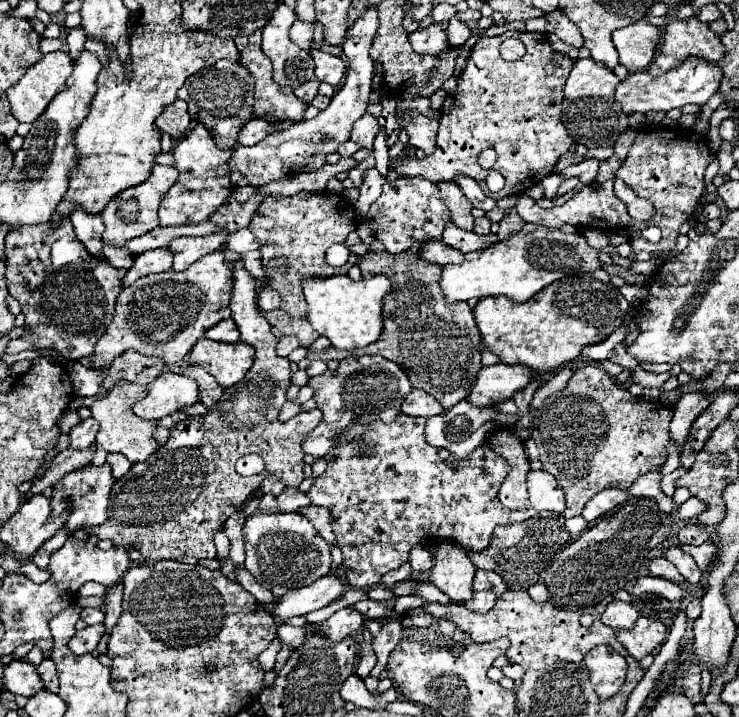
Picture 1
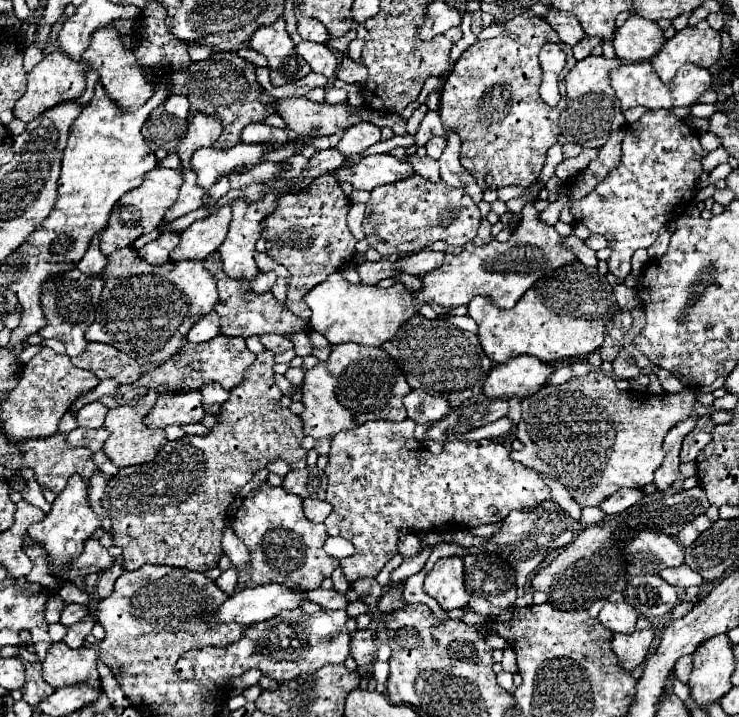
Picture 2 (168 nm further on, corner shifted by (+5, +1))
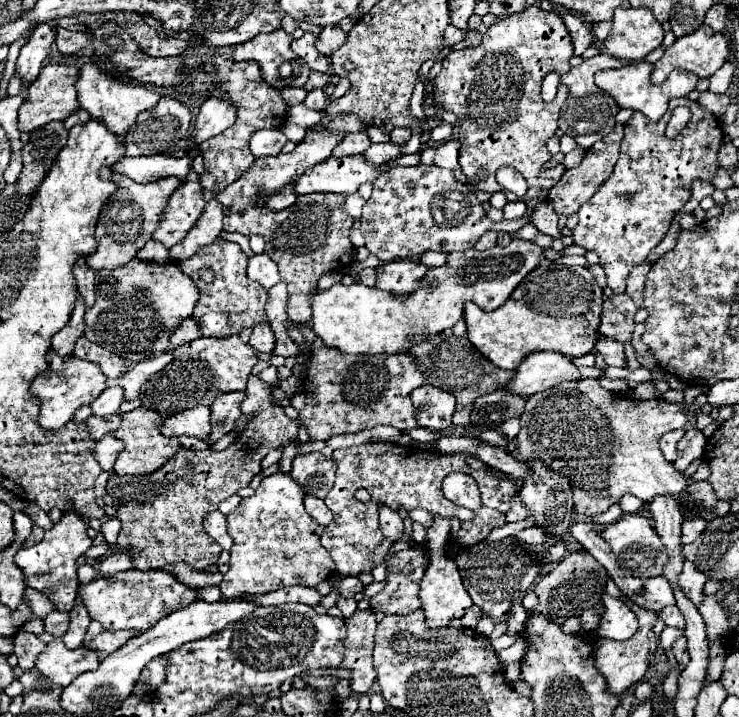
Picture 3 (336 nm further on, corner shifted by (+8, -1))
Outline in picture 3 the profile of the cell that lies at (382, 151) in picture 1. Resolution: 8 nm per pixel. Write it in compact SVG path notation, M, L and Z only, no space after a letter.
M419 163L415 167L391 167L375 181L373 195L363 205L361 233L369 253L387 263L393 259L417 259L425 251L467 251L475 247L487 229L515 233L527 223L531 223L531 215L523 215L515 221L503 219L491 223L475 193L467 193L463 183L455 181L453 173Z

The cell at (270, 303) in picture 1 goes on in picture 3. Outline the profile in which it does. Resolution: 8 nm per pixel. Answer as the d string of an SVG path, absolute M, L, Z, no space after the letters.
M255 255L249 259L249 267L247 267L247 277L251 281L261 283L263 287L271 289L275 283L279 283L279 271L277 265L267 257L267 255Z

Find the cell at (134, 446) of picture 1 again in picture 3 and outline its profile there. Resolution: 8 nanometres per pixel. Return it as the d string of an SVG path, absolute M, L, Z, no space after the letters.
M139 407L135 411L129 411L129 413L121 415L121 427L113 433L117 439L121 439L125 443L125 449L119 453L119 457L115 461L113 471L117 475L153 473L167 459L171 459L175 455L175 451L181 447L179 439L177 437L163 437L159 433L159 425L161 425L161 415L153 409L147 409L147 407Z

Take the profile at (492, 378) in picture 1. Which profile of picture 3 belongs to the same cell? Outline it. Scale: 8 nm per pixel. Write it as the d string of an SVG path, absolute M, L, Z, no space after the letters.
M531 353L523 359L523 363L515 369L513 379L503 385L503 391L529 397L543 389L555 387L563 381L579 379L577 367L569 357L561 353Z

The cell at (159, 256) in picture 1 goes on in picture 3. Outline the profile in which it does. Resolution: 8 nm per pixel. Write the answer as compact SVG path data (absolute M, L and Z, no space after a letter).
M191 169L191 177L187 177L187 181L181 183L181 187L171 195L153 239L171 249L197 223L205 205L199 176Z

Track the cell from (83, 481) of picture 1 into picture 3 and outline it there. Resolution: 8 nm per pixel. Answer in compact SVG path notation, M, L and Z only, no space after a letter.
M67 501L67 509L63 511L61 519L45 531L43 541L35 543L33 547L19 551L15 555L17 565L23 569L25 581L29 587L43 591L55 605L57 611L71 611L73 601L79 589L77 581L77 559L91 547L91 539L87 537L87 521L73 509L73 503Z

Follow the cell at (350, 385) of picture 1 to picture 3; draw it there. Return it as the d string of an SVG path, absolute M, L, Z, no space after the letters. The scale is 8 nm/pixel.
M315 339L313 355L303 379L305 407L297 421L307 427L311 441L325 441L339 433L359 433L377 425L391 425L399 431L417 427L409 393L425 385L423 373L415 369L413 357L399 355L347 355Z

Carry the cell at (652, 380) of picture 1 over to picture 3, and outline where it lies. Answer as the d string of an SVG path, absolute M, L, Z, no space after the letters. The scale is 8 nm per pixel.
M599 337L595 349L605 357L605 363L607 363L609 367L625 367L625 365L627 365L625 353L623 353L623 345L621 345L619 341Z

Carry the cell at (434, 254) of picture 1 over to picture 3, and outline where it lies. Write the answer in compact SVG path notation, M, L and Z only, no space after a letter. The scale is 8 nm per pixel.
M391 261L377 267L377 287L393 293L411 293L419 289L421 279L431 267L419 261Z

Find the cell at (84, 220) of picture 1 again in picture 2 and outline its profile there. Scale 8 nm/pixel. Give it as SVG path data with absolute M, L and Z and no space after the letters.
M98 235L90 241L90 247L88 247L88 251L86 251L86 255L80 259L80 263L76 265L82 273L86 273L86 275L100 275L102 271L104 271L104 267L106 267L106 257L100 253L100 247L98 247L98 243L100 243L100 239L98 239Z

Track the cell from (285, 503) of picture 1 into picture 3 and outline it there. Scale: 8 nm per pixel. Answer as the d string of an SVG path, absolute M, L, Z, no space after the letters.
M307 453L293 459L289 473L299 485L303 485L305 495L325 499L333 489L335 481L335 463L321 453Z

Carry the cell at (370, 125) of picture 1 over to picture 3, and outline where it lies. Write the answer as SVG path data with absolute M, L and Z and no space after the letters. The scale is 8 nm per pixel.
M351 133L351 137L343 137L343 141L333 149L331 157L345 157L345 155L361 155L369 149L371 141L369 135L363 133Z

